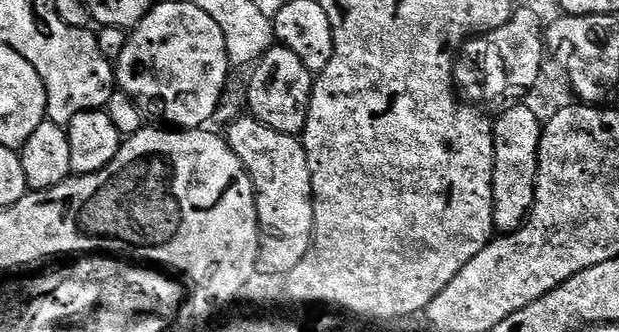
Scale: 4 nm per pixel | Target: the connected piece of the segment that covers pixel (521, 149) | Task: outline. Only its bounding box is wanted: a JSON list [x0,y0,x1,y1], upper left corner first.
[493,103,542,234]

